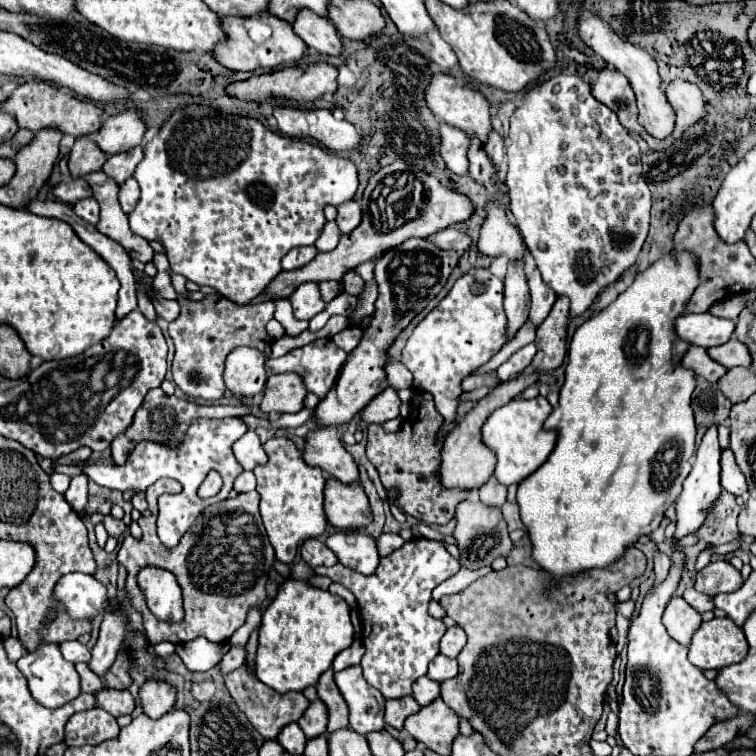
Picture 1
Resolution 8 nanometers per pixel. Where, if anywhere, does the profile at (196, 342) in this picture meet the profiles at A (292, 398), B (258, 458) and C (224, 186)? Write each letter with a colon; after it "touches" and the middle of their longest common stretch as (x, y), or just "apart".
A: apart
B: apart
C: touches (231, 300)

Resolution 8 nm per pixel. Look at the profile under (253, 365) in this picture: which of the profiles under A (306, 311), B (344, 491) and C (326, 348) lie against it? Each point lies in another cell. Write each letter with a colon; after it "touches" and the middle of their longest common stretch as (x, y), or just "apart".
A: apart
B: apart
C: touches (264, 367)

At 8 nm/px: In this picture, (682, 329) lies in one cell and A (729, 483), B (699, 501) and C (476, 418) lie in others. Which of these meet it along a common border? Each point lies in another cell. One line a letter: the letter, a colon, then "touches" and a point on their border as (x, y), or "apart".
A: apart
B: apart
C: apart

